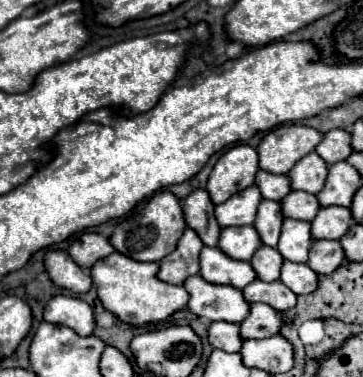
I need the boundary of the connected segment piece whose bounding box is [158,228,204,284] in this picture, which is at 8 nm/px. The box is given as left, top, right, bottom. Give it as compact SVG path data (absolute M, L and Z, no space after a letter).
M186 228L182 240L178 242L178 248L160 260L160 272L158 278L168 284L182 284L188 276L194 276L200 272L200 250L204 248L200 236Z

